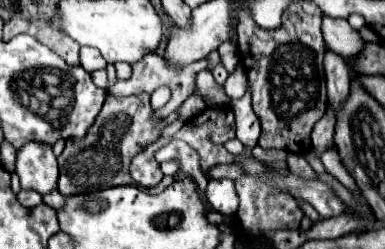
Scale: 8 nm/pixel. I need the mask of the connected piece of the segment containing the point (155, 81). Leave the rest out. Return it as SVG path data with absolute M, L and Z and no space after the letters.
M152 53L146 55L140 63L132 65L132 77L128 81L116 81L110 89L106 89L106 93L116 97L130 97L138 93L154 93L158 87L166 85L170 87L172 97L178 99L178 83L194 83L196 73L202 69L208 69L208 59L188 65L184 71L168 71L168 67L160 63L160 57Z

